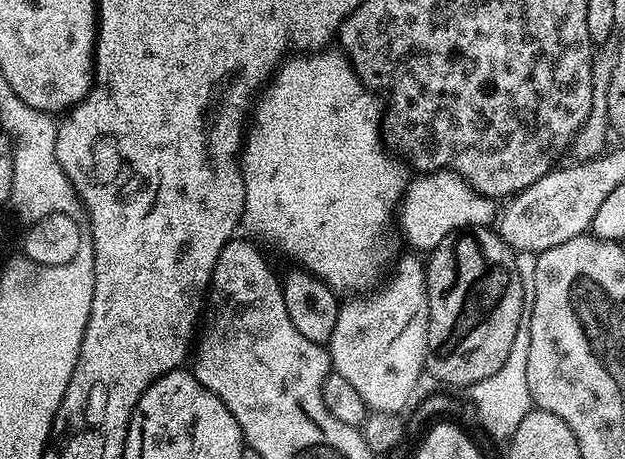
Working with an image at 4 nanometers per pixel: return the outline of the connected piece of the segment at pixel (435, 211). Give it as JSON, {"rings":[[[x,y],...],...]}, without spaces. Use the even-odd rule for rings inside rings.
{"rings":[[[428,171],[416,174],[408,182],[407,194],[403,196],[401,210],[397,215],[397,227],[399,223],[404,237],[407,238],[407,247],[414,249],[418,243],[432,243],[436,247],[441,245],[441,241],[445,237],[449,237],[449,233],[462,231],[469,227],[485,227],[494,224],[496,219],[496,204],[488,199],[487,196],[473,190],[456,171]]]}

